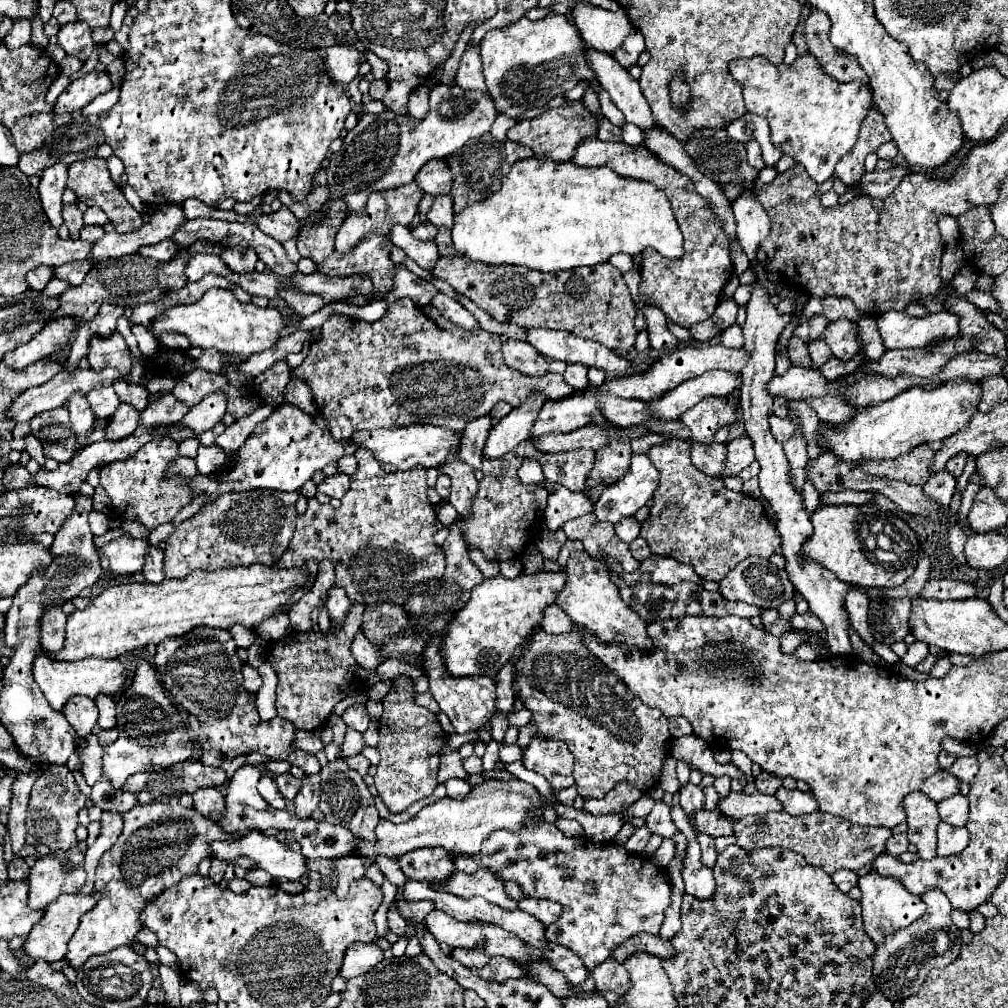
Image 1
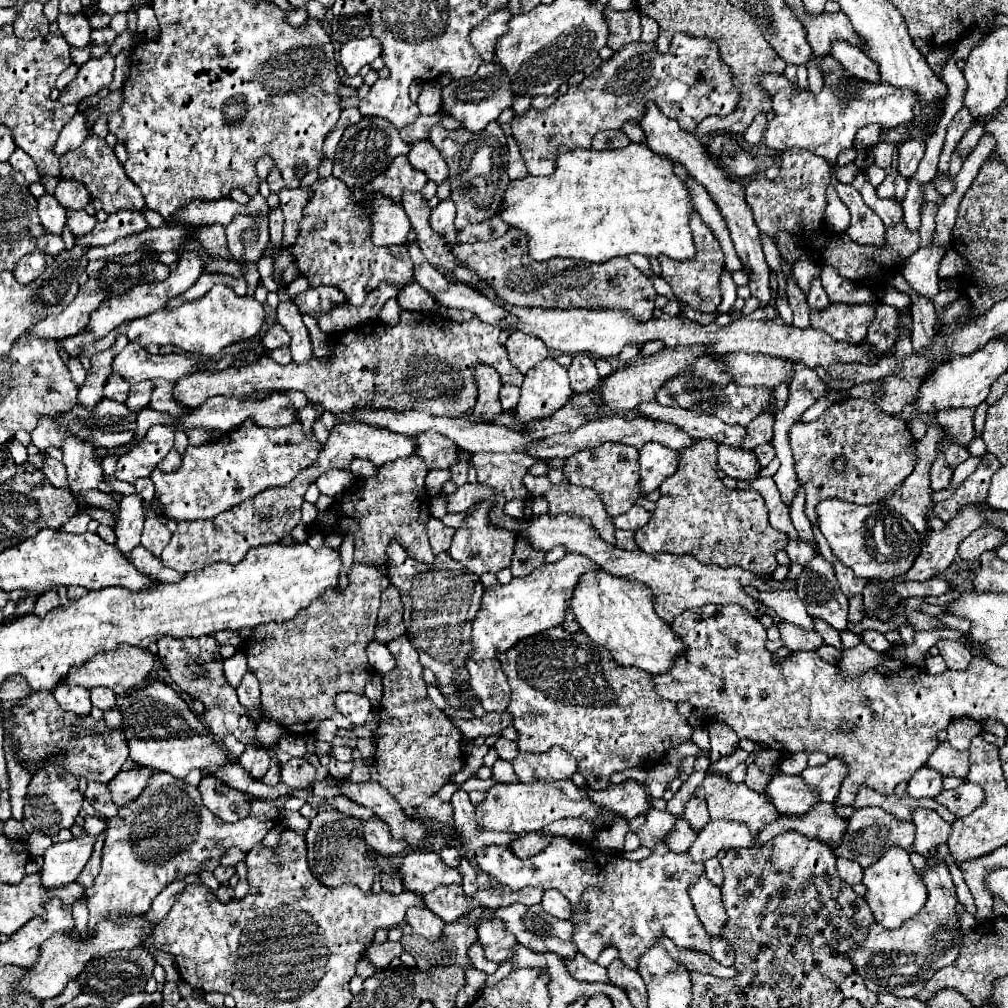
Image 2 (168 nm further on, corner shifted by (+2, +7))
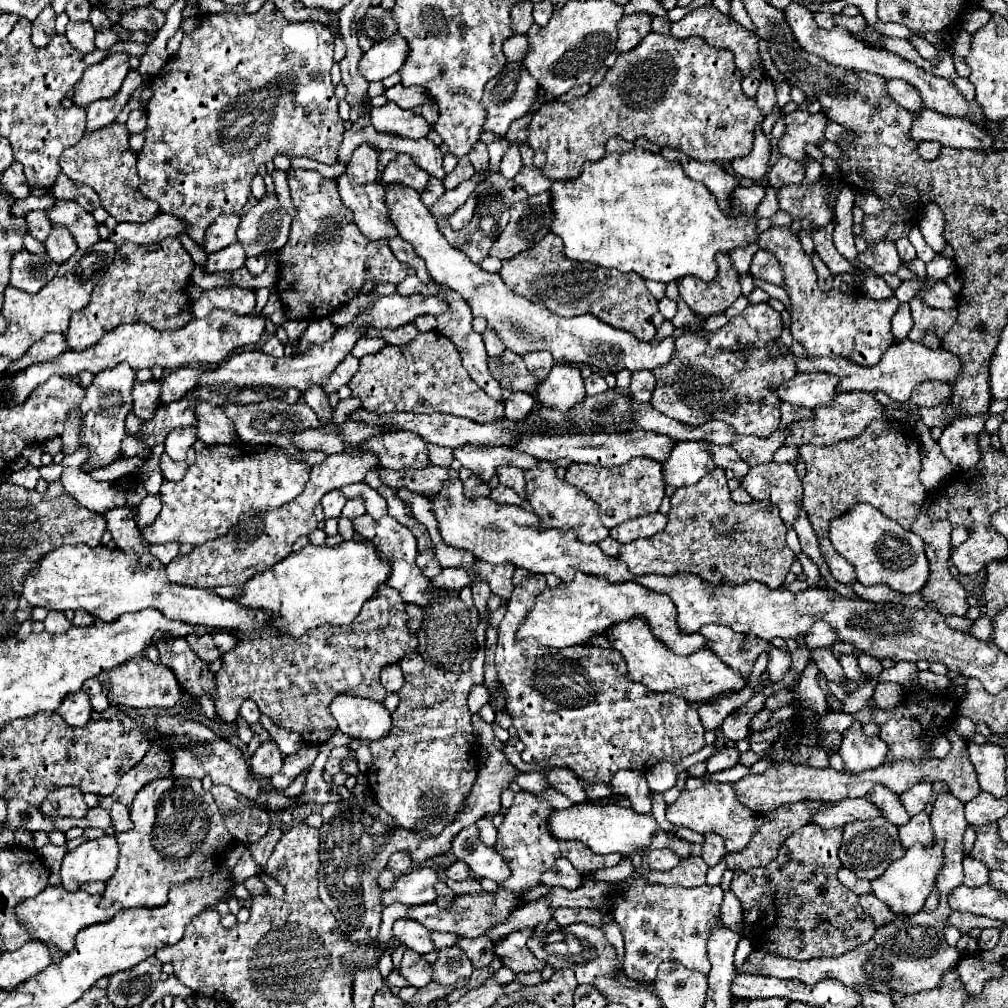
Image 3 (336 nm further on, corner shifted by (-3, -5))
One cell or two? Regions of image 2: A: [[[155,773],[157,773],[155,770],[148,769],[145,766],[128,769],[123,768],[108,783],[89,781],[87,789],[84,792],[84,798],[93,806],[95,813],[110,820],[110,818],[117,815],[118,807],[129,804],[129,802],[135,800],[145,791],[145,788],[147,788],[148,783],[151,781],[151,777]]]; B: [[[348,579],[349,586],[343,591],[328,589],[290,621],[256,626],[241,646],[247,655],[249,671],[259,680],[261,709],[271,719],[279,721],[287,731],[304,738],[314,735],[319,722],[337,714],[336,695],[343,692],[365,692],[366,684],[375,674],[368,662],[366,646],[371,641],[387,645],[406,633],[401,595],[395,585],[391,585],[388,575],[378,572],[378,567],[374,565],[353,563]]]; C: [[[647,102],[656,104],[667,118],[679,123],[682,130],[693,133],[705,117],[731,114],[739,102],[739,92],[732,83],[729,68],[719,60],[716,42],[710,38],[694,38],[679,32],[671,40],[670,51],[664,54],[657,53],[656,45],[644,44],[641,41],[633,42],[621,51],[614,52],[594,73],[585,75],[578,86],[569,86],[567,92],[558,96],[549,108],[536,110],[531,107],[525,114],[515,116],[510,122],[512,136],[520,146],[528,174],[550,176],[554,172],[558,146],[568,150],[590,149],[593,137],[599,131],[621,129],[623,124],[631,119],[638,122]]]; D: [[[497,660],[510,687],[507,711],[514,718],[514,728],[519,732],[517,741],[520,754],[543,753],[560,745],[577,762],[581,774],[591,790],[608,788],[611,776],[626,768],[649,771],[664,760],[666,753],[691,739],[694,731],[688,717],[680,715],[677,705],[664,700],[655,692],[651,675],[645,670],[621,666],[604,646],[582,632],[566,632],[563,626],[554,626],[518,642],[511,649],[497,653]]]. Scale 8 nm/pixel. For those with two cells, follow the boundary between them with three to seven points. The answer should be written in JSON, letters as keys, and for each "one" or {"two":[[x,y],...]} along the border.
{"A":{"two":[[108,783],[107,789],[110,792],[110,796],[118,806]]},"B":{"two":[[390,585],[381,593],[379,598],[375,624],[372,630],[374,640]]},"C":"one","D":"one"}

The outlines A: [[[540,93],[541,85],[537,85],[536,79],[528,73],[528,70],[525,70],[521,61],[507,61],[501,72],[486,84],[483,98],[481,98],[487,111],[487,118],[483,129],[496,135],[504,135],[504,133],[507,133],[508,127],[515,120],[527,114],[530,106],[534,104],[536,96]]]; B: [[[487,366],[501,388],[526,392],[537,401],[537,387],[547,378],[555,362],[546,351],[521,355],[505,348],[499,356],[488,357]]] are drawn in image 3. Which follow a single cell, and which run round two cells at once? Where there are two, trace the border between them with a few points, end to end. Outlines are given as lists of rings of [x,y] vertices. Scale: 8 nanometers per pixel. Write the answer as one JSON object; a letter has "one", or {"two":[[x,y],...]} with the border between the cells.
{"A":"one","B":{"two":[[523,355],[524,365],[541,380]]}}

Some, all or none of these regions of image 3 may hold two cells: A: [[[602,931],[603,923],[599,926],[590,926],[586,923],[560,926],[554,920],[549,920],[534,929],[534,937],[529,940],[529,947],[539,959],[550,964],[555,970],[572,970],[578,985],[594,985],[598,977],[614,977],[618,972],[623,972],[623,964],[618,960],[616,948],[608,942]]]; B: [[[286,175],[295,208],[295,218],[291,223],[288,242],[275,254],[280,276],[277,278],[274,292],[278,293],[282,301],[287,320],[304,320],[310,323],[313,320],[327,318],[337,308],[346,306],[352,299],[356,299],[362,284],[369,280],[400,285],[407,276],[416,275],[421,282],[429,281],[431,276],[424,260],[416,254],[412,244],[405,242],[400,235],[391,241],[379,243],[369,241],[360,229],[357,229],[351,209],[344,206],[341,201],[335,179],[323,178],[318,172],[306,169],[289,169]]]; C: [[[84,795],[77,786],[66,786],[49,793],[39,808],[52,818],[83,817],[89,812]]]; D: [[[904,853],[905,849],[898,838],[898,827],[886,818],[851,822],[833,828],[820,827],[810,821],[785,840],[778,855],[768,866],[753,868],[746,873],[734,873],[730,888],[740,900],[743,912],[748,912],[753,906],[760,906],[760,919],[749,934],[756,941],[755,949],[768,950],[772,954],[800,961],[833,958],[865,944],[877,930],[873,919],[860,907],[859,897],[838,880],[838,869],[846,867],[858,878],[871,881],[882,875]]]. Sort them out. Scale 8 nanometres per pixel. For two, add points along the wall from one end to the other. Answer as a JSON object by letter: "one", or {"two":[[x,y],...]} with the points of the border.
{"A":"one","B":{"two":[[385,242],[393,255],[407,265],[415,274]]},"C":"one","D":{"two":[[843,827],[837,852],[842,866]]}}

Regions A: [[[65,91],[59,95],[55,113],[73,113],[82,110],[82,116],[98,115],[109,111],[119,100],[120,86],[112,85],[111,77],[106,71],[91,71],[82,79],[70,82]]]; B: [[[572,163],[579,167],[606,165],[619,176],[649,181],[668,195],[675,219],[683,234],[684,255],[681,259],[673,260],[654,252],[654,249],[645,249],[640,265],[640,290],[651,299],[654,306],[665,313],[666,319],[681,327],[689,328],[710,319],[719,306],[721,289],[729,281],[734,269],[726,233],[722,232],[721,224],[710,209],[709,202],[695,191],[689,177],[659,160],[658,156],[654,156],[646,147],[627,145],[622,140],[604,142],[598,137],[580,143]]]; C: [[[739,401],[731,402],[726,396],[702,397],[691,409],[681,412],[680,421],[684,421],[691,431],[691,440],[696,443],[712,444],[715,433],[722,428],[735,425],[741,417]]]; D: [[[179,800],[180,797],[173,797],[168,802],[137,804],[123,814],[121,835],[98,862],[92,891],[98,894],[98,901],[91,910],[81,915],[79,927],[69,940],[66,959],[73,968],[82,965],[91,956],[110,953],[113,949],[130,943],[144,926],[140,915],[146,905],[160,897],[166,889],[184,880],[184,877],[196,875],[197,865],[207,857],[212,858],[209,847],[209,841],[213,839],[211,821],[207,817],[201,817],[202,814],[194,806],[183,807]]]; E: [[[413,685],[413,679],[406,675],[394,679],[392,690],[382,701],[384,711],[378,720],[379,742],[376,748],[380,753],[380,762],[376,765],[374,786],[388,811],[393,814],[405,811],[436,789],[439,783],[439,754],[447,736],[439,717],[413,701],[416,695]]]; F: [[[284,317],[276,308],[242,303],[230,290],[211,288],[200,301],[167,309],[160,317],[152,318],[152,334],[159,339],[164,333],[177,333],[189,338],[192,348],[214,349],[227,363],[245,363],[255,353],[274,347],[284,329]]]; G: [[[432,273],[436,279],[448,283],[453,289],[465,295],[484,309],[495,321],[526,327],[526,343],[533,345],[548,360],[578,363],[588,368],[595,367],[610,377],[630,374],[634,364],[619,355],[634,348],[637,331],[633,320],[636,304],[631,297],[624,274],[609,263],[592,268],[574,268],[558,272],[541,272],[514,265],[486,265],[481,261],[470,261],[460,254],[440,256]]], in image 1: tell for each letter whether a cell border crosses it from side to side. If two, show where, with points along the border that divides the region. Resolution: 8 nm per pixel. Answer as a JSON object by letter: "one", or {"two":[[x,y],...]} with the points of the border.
{"A":{"two":[[113,87],[95,96],[81,109]]},"B":"one","C":"one","D":"one","E":"one","F":"one","G":{"two":[[526,327],[565,330],[583,338],[597,340],[617,353]]}}

